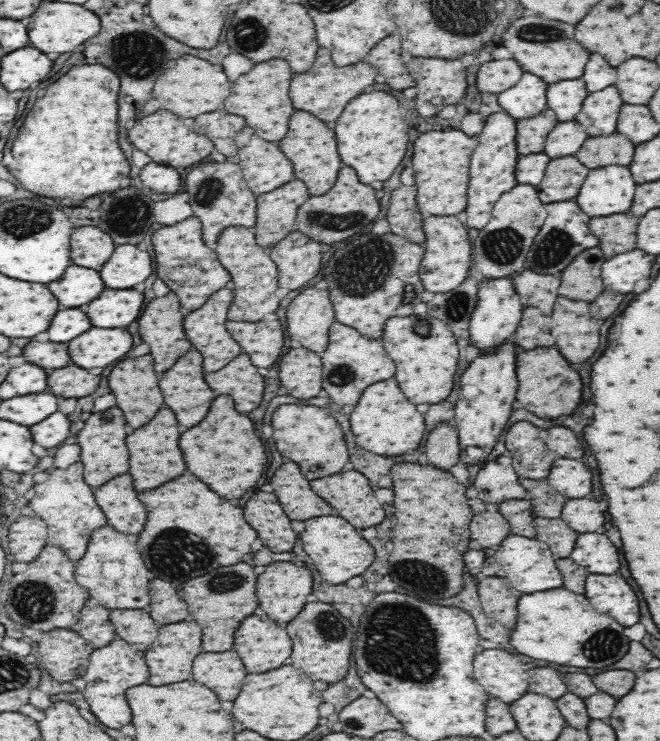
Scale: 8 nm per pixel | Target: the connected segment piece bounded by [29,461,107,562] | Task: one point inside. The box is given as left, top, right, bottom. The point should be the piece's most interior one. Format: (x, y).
(66, 503)

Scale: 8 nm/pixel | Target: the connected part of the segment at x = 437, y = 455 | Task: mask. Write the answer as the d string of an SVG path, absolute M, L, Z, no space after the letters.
M440 422L426 438L426 458L428 462L450 471L454 465L461 465L462 452L459 445L458 431L450 423Z

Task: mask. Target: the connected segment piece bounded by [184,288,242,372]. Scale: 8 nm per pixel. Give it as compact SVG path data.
M222 288L222 290L214 292L202 308L190 312L184 320L184 330L186 330L188 340L204 356L204 372L216 372L224 364L228 364L228 360L234 360L238 354L242 354L240 344L236 344L236 340L232 340L228 330L226 330L226 314L228 314L228 308L230 308L232 300L234 300L234 292L228 290L228 288Z

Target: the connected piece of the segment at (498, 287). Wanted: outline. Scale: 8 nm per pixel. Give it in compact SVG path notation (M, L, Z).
M510 277L490 279L479 284L477 303L469 320L468 332L470 346L476 347L482 354L497 351L500 345L512 339L519 327L524 305L520 304L520 295L516 293Z

